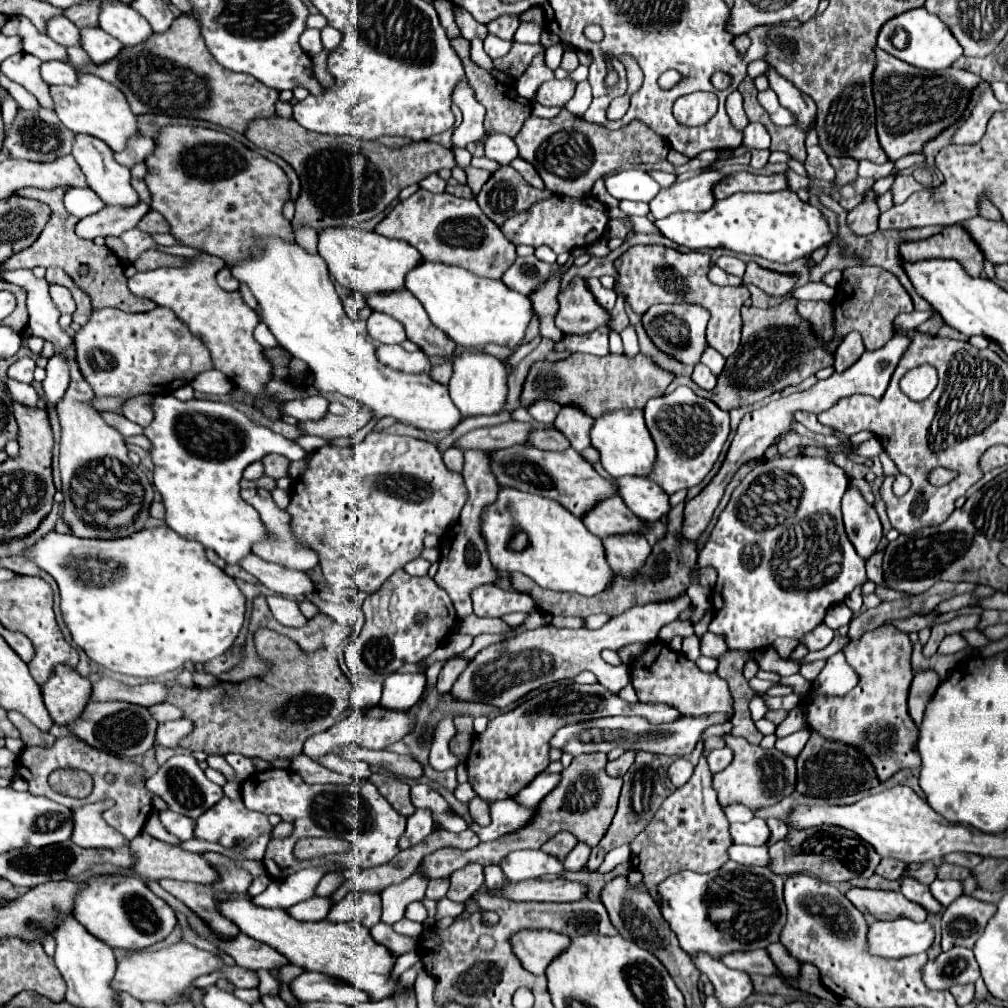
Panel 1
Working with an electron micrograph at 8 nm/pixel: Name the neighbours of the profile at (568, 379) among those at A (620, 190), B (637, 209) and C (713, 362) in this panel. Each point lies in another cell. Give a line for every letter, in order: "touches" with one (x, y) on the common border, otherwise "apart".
A: apart
B: apart
C: apart

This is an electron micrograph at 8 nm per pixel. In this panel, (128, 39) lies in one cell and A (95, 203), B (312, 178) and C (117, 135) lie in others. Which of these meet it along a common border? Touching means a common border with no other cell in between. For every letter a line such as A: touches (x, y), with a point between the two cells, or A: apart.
A: apart
B: apart
C: apart

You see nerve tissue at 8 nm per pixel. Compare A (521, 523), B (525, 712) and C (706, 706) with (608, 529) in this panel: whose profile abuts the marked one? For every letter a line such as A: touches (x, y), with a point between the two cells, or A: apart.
A: touches (589, 530)
B: apart
C: apart

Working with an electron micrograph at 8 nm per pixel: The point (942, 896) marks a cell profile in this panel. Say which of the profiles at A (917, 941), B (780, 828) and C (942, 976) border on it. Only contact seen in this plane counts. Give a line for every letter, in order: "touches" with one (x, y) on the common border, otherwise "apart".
A: apart
B: apart
C: apart

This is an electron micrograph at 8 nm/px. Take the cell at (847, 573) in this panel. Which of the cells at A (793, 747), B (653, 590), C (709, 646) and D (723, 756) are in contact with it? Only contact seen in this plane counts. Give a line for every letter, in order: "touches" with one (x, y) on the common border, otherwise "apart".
A: apart
B: touches (715, 571)
C: touches (722, 636)
D: apart

